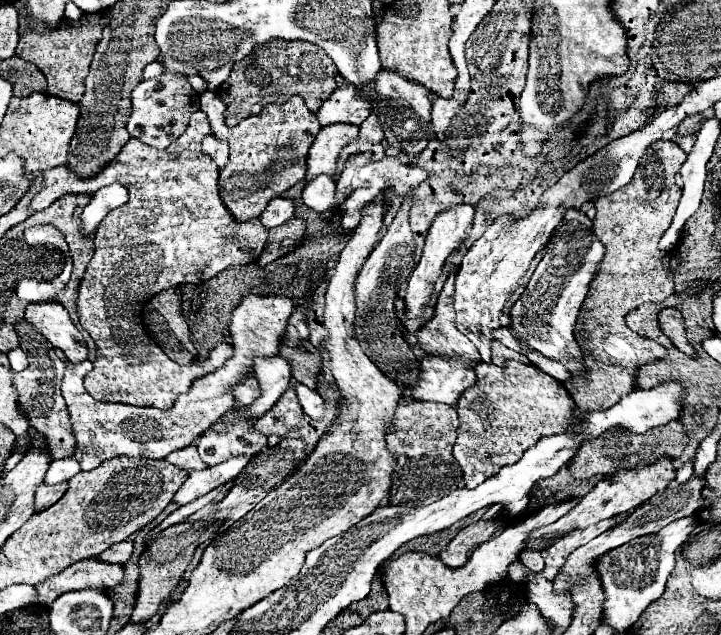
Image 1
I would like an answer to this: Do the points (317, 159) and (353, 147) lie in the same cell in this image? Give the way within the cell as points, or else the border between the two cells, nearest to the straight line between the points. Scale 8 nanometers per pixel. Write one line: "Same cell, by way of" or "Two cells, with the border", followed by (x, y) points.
Two cells, with the border (333, 177), (335, 177), (338, 170), (337, 157), (339, 153), (343, 147), (359, 136), (359, 126)

